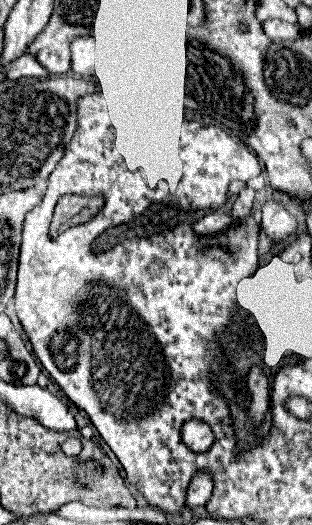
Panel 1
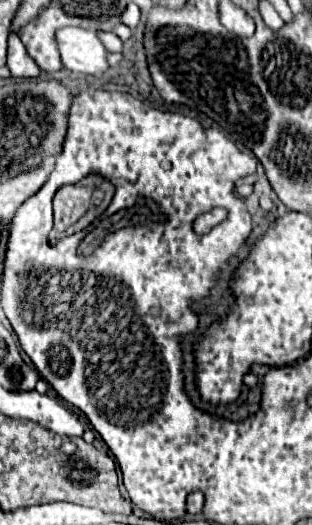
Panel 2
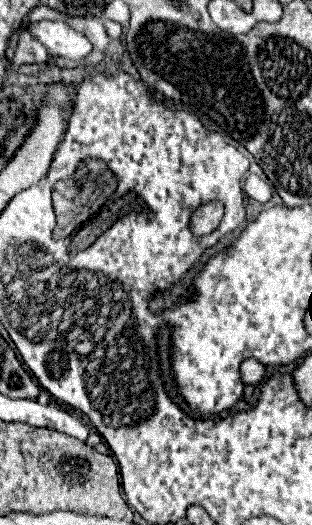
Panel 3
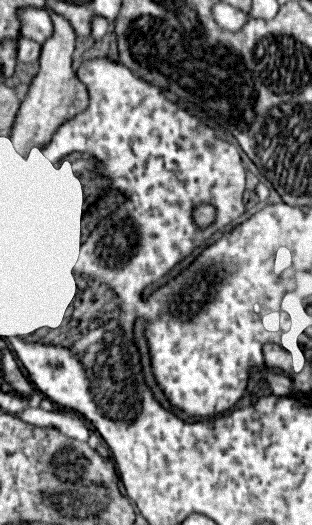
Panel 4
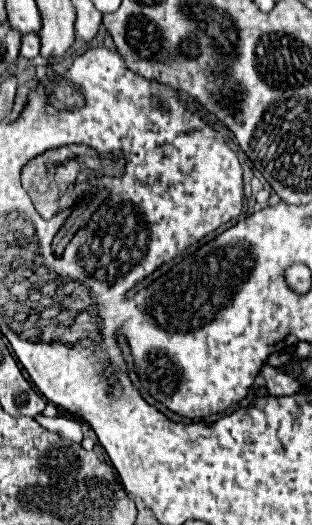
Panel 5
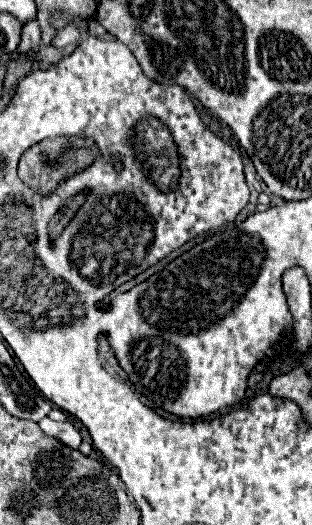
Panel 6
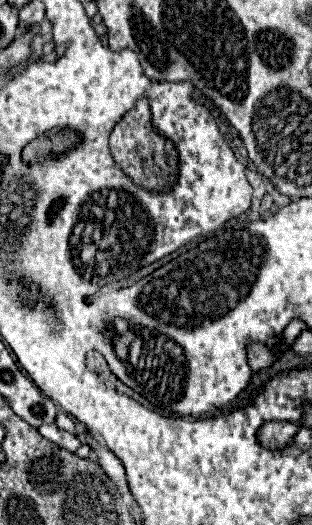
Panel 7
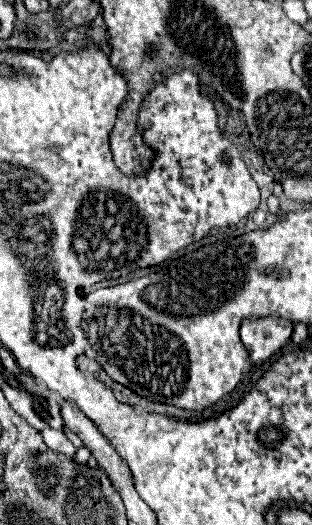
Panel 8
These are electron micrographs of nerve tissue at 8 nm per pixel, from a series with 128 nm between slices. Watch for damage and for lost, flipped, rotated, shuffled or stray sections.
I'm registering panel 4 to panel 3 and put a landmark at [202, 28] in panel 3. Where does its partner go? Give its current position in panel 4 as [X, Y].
[202, 28]

